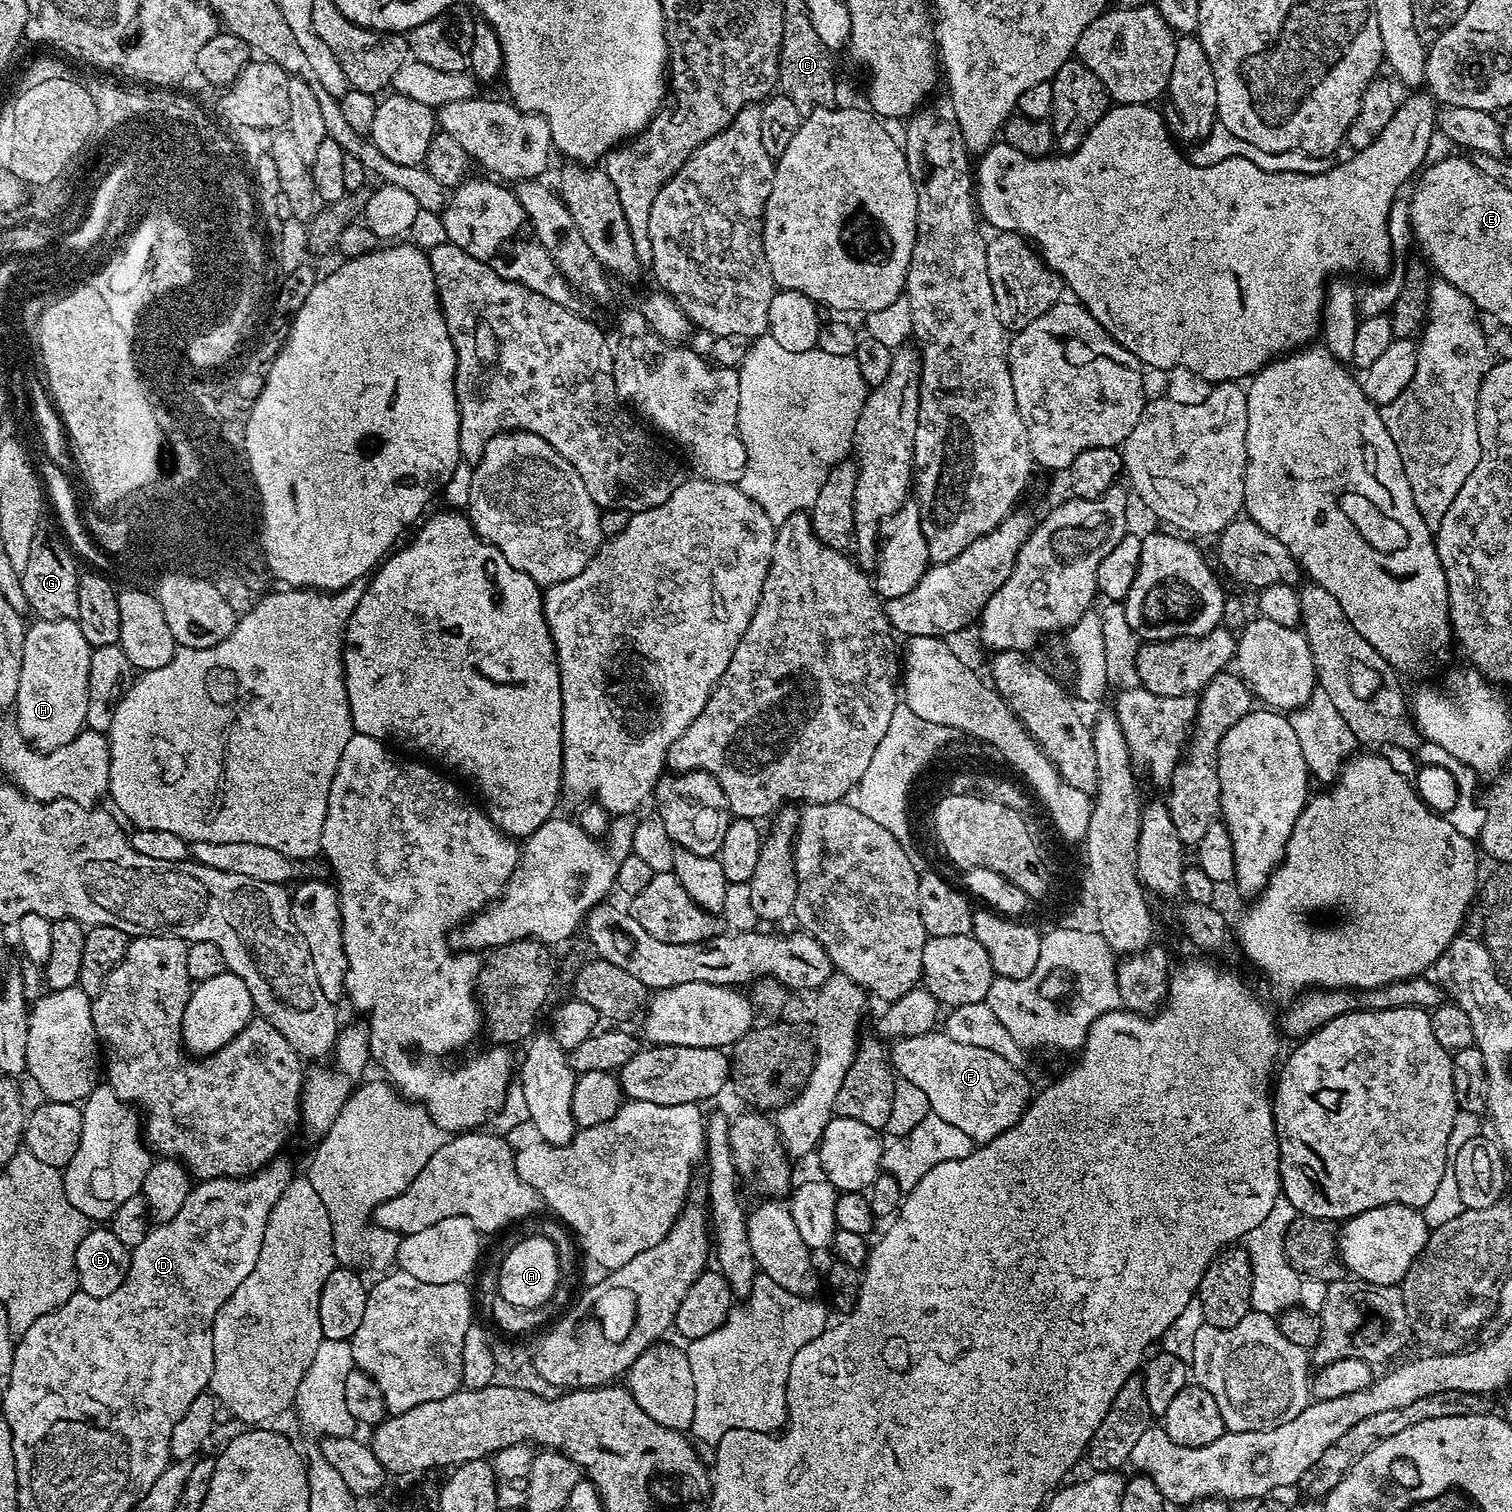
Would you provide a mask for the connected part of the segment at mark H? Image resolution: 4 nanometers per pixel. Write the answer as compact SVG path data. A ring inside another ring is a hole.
M41 620L24 634L22 674L14 705L14 723L29 746L50 753L85 731L87 692L93 647L76 620Z

